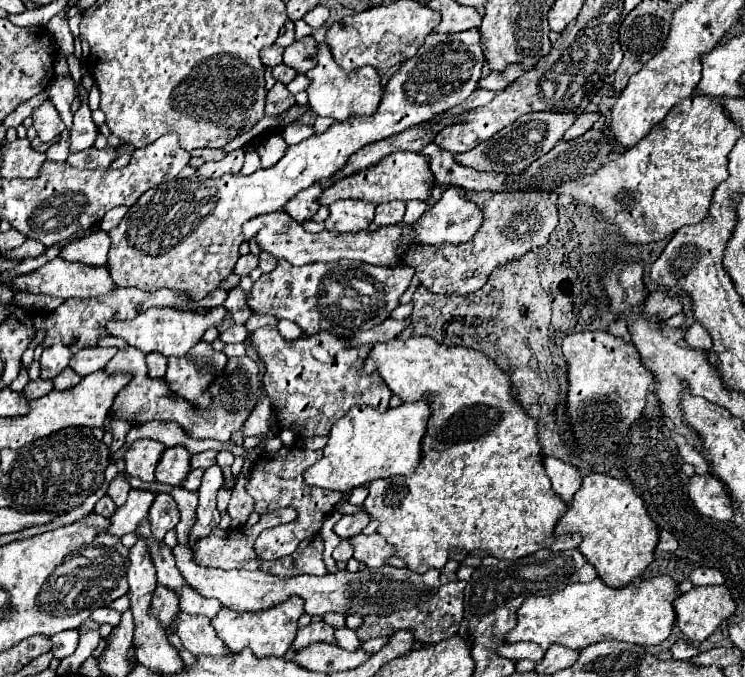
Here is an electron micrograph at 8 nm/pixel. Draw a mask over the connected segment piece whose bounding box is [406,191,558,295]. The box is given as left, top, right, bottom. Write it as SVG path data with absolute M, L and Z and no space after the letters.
M468 191L468 199L472 199L474 203L478 203L484 211L484 223L480 227L480 231L468 241L468 243L460 243L460 245L430 245L430 247L410 247L408 255L406 255L406 263L410 267L416 269L416 277L418 281L434 293L442 293L442 295L452 295L452 293L474 293L478 291L486 281L492 269L496 269L498 265L510 263L520 259L522 255L526 255L526 251L530 251L532 247L542 247L550 233L554 231L554 227L558 225L558 195L538 195L538 193L492 193L492 191Z

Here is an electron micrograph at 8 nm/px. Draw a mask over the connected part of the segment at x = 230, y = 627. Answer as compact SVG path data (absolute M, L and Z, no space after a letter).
M294 597L286 599L284 603L272 607L270 611L258 611L258 613L236 613L228 607L224 607L214 619L212 625L218 633L218 637L228 645L232 653L252 649L256 657L284 657L286 651L292 647L298 631L298 619L304 615L304 599Z

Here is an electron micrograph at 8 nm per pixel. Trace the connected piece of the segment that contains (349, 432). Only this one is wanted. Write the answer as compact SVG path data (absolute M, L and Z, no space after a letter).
M428 397L412 403L402 403L394 409L390 407L384 413L368 405L352 407L346 417L334 423L332 433L328 437L328 445L324 447L324 457L304 471L306 483L334 491L350 491L358 485L366 485L380 477L410 475L422 459L420 441L424 439L428 419Z

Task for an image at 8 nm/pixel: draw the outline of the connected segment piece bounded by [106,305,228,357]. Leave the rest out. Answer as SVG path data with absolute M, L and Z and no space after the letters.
M222 305L206 309L206 313L180 311L176 307L162 307L162 309L156 307L156 309L148 309L148 311L140 313L136 319L130 319L130 321L110 321L106 325L106 329L110 335L122 337L124 341L128 341L128 345L138 347L144 353L156 351L166 357L172 357L172 355L184 355L186 351L190 351L192 345L202 341L204 331L208 327L218 327L224 321L226 313L228 311Z

